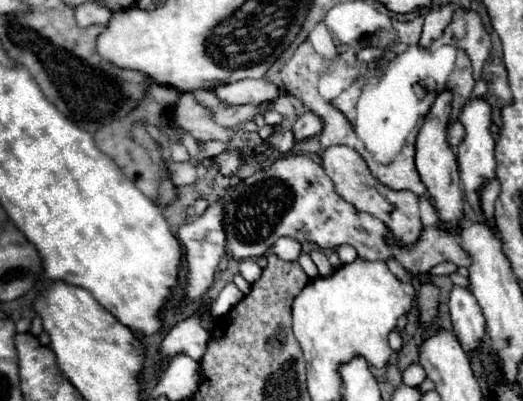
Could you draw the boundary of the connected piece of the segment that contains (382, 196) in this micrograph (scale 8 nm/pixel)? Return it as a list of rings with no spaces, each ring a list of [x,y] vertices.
[[[328,147],[322,153],[322,167],[326,169],[326,175],[334,181],[336,193],[348,201],[356,211],[360,213],[370,213],[376,219],[380,219],[388,233],[386,241],[388,245],[398,245],[398,247],[410,247],[418,241],[422,233],[422,221],[420,221],[420,211],[418,211],[418,197],[412,191],[392,191],[384,187],[368,169],[366,161],[362,155],[350,147]]]

